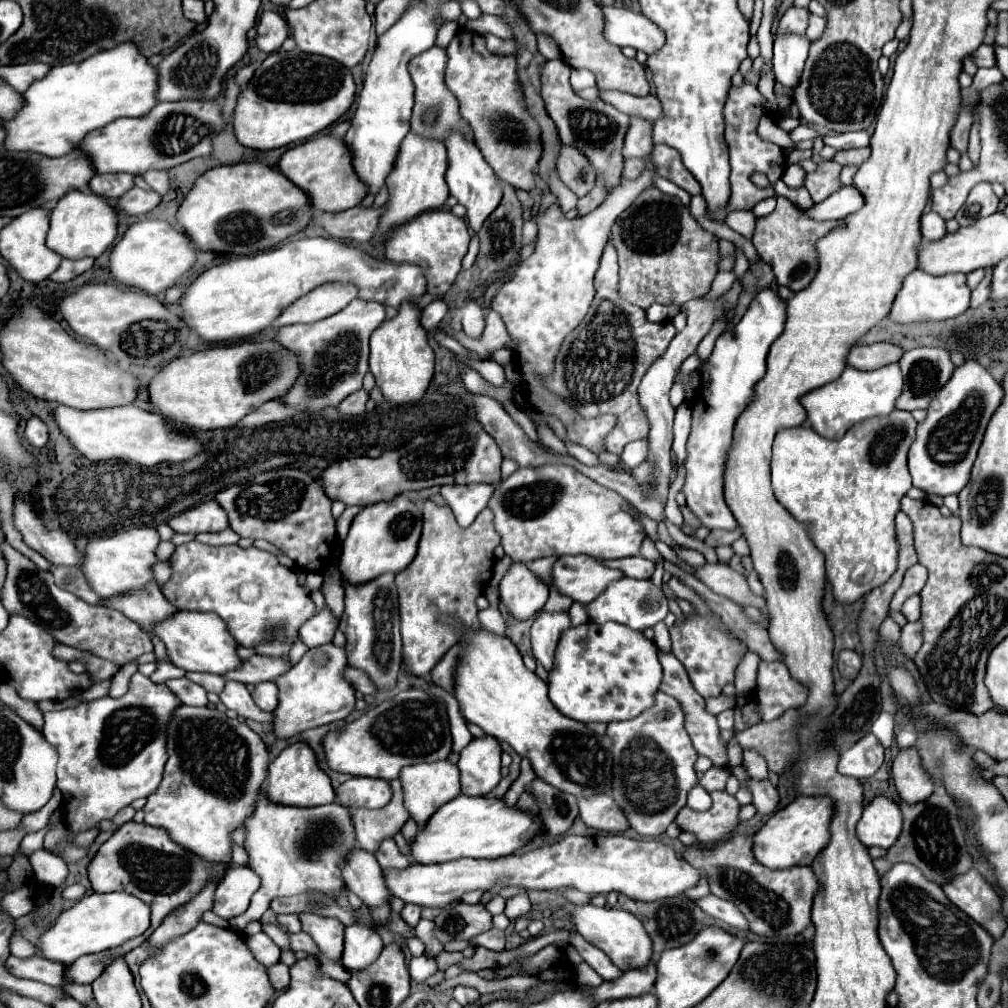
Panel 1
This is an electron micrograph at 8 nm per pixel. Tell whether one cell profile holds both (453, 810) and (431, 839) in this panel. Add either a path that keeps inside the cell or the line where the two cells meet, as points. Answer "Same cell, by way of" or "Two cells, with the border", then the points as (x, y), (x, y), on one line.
Same cell, by way of (442, 815), (439, 839)

